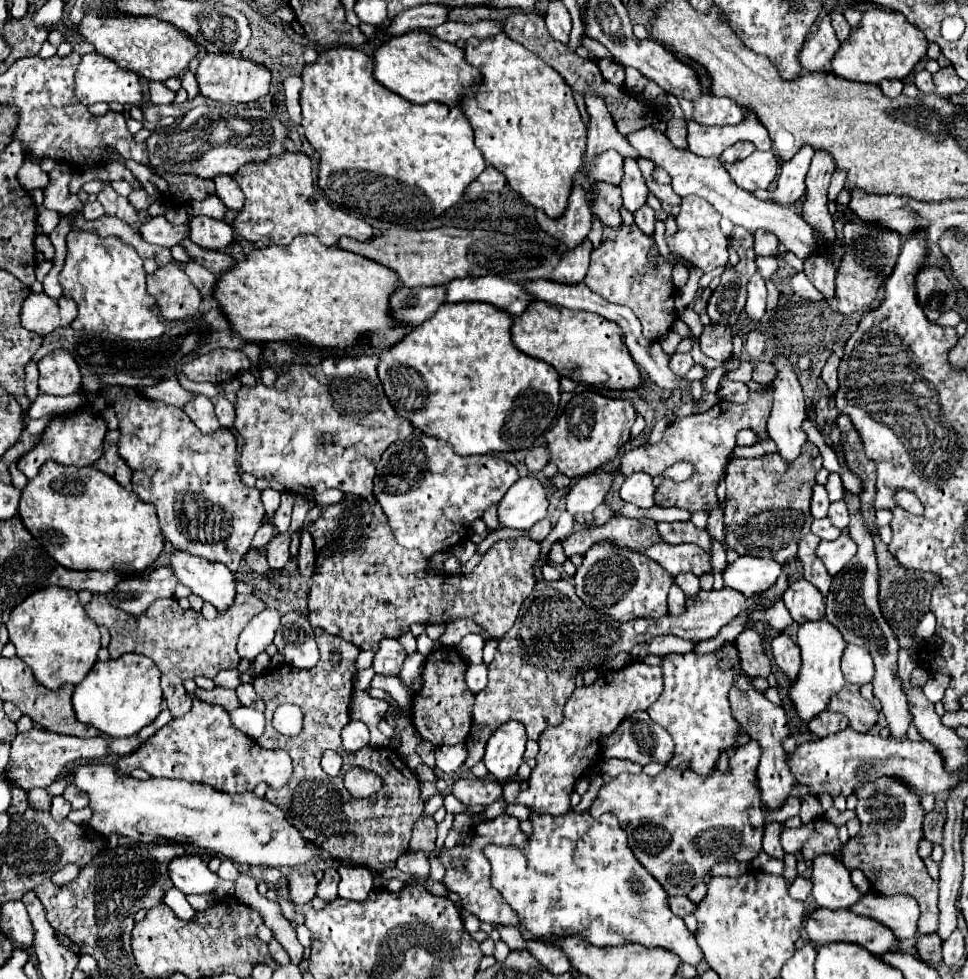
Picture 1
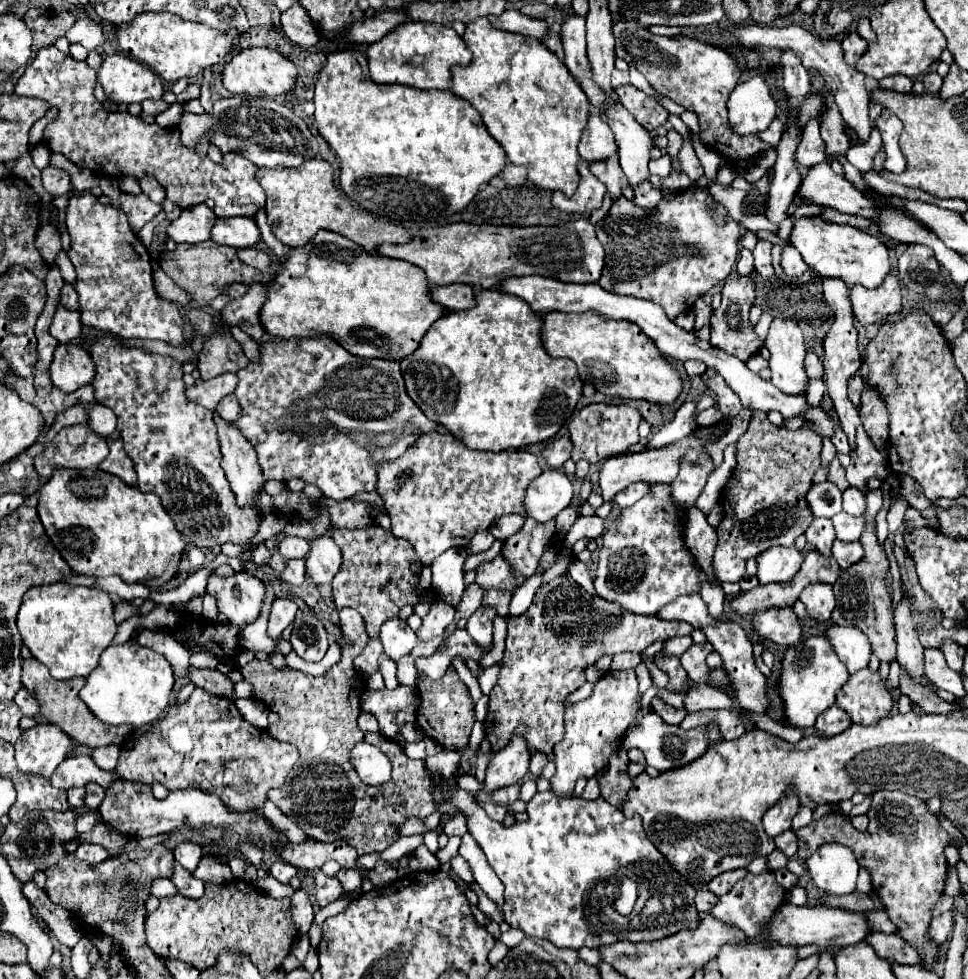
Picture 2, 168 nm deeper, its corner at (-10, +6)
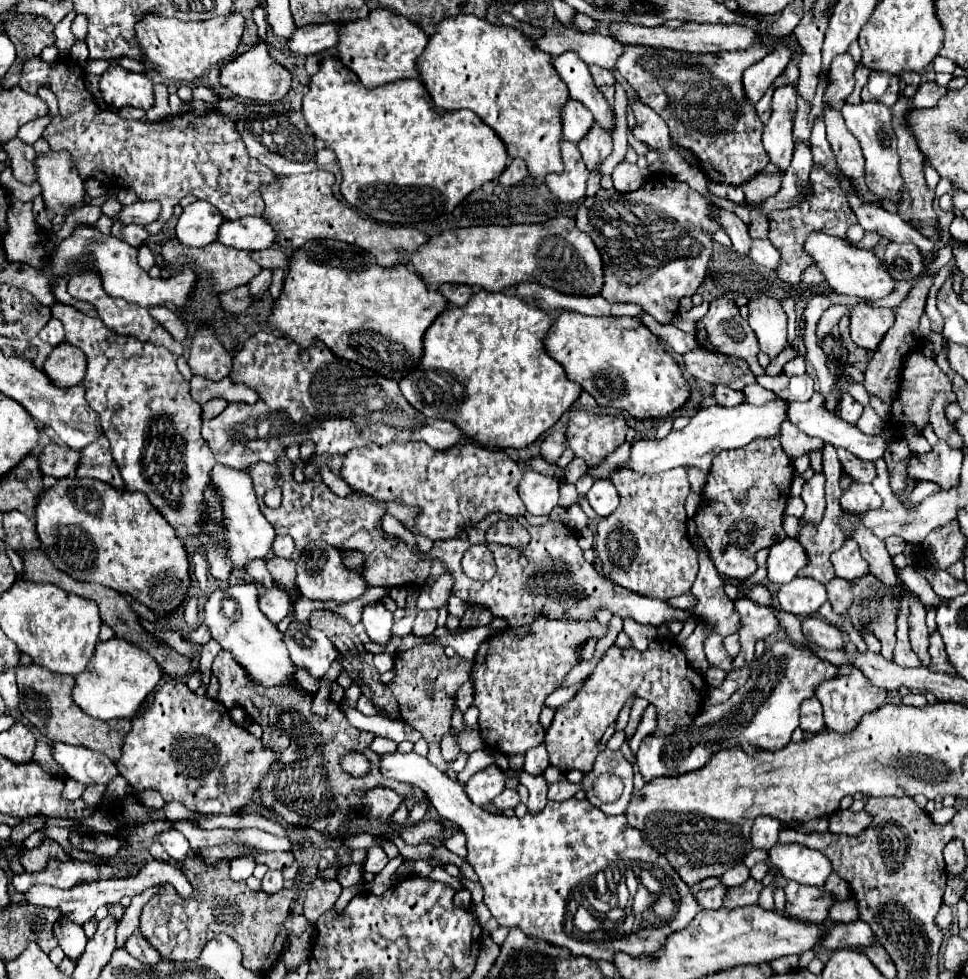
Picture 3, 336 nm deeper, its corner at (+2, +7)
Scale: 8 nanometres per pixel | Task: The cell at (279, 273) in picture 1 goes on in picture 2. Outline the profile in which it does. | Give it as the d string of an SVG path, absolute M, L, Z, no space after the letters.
M331 231L319 233L319 245L311 241L305 247L293 249L275 279L267 283L267 291L267 301L261 311L261 323L267 333L281 339L335 335L335 341L357 357L401 361L415 353L427 329L445 315L443 305L431 299L429 281L419 267L399 259L369 255L361 245Z

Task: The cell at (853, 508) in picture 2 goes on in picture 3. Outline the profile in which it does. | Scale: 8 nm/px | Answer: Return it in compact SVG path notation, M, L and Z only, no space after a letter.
M853 482L847 490L841 492L839 504L841 504L841 510L843 510L845 514L851 514L851 512L859 514L859 512L871 510L871 508L879 508L879 506L881 506L881 498L879 498L879 494L873 490L871 484Z

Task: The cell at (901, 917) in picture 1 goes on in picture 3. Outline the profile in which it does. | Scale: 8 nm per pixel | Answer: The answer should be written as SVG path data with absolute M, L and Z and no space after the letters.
M789 882L785 886L785 894L787 904L783 912L803 922L823 924L827 920L829 908L835 904L835 896L829 894L827 890L815 886L803 886L797 882Z

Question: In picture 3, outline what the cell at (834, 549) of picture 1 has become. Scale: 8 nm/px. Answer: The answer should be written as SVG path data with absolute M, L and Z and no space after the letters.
M847 540L839 550L835 550L835 554L831 554L831 564L835 574L845 580L855 580L869 572L869 564L859 554L859 546L855 546L851 540Z

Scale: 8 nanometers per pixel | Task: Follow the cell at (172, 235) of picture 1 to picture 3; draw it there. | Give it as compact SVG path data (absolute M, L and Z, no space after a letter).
M193 202L183 208L183 214L177 222L177 240L183 246L201 248L217 238L217 228L223 222L223 216L209 202Z

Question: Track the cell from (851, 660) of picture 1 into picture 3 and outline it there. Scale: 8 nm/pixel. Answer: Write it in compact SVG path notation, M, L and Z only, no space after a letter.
M821 618L803 620L803 634L811 644L815 644L823 650L843 650L845 648L843 632L837 626L829 624Z

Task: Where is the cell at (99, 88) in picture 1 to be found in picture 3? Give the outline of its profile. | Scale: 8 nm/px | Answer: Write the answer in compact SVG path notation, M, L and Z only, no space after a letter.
M111 64L101 74L99 88L103 100L115 108L135 106L149 110L153 104L153 82L145 74L129 72L117 64Z

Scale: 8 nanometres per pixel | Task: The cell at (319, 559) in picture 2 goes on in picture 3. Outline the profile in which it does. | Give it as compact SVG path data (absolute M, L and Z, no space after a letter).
M311 542L297 560L297 588L303 596L311 600L337 600L337 602L349 602L353 598L359 598L367 584L363 578L359 578L357 572L349 572L339 556L339 550L333 546L327 546L327 542Z

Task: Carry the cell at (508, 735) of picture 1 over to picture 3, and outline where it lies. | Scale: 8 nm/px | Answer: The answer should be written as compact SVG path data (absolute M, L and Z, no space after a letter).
M491 764L469 778L469 782L465 784L465 792L471 798L471 802L485 806L505 790L505 780L507 780L505 772L499 766Z

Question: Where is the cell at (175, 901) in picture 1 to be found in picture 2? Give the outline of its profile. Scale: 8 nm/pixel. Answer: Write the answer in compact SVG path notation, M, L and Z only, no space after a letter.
M157 879L155 883L151 883L151 895L155 897L169 897L175 895L175 885L169 879Z

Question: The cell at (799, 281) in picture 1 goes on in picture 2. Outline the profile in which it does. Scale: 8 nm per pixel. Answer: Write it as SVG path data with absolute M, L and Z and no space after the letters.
M785 247L781 251L781 267L785 271L787 277L797 277L801 273L805 273L809 267L803 263L799 251L795 247Z

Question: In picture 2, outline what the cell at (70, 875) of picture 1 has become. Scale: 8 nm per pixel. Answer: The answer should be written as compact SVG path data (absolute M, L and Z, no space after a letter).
M81 843L79 849L75 851L75 855L87 863L99 863L103 859L107 859L107 849L103 845L93 845L93 843Z

